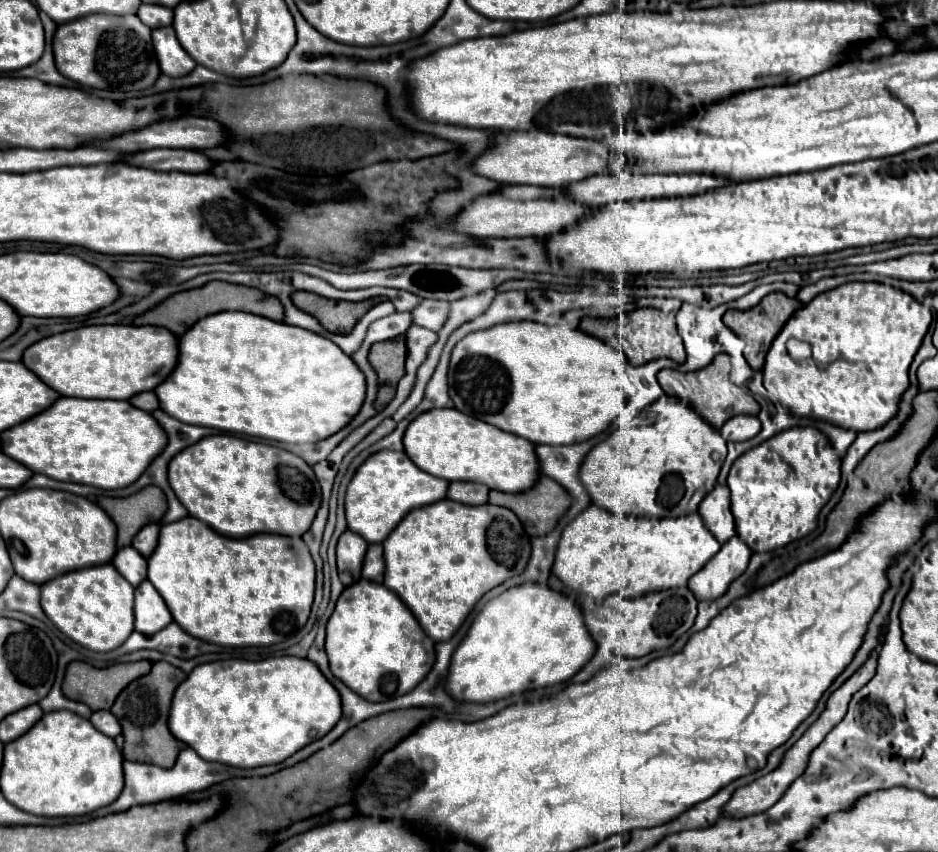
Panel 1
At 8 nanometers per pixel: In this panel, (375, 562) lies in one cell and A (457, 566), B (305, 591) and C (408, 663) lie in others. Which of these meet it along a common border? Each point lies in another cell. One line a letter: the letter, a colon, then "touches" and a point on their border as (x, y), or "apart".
A: touches (384, 562)
B: apart
C: touches (371, 581)

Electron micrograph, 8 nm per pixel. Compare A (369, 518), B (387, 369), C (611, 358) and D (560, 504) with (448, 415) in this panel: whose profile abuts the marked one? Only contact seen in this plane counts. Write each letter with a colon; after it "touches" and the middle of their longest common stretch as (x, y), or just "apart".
A: touches (421, 468)
B: apart
C: touches (494, 425)
D: touches (517, 492)

